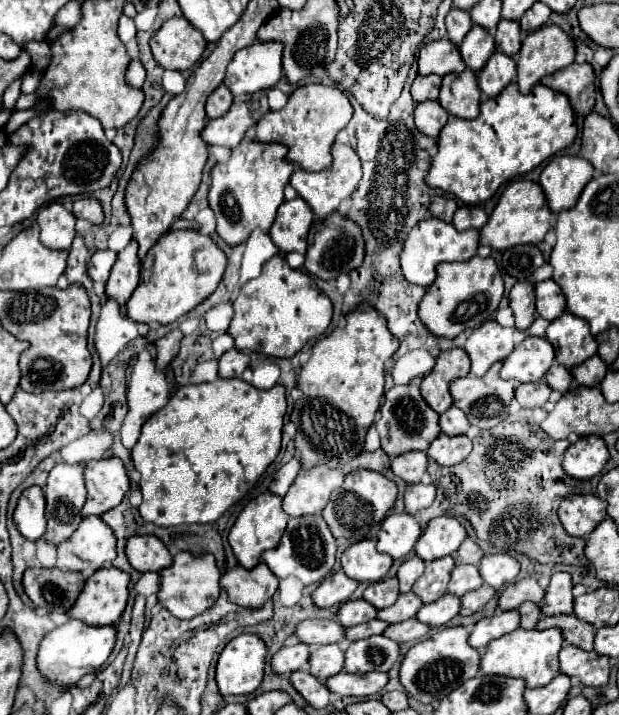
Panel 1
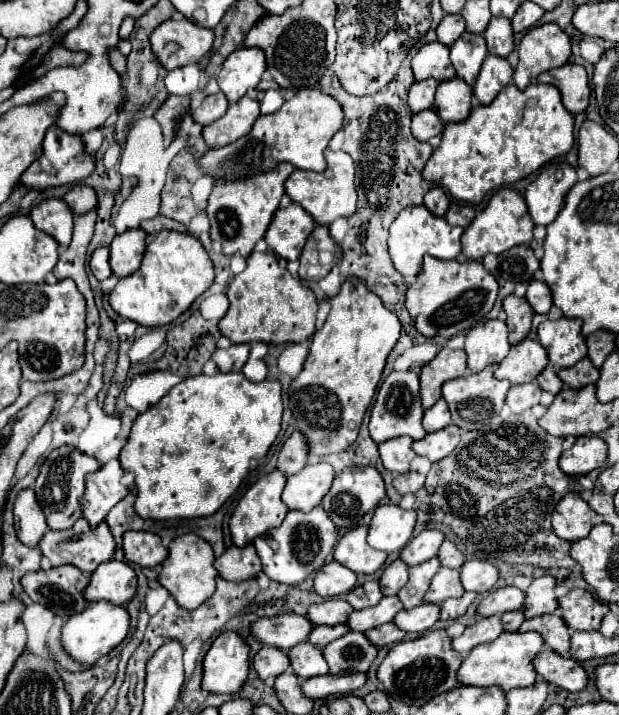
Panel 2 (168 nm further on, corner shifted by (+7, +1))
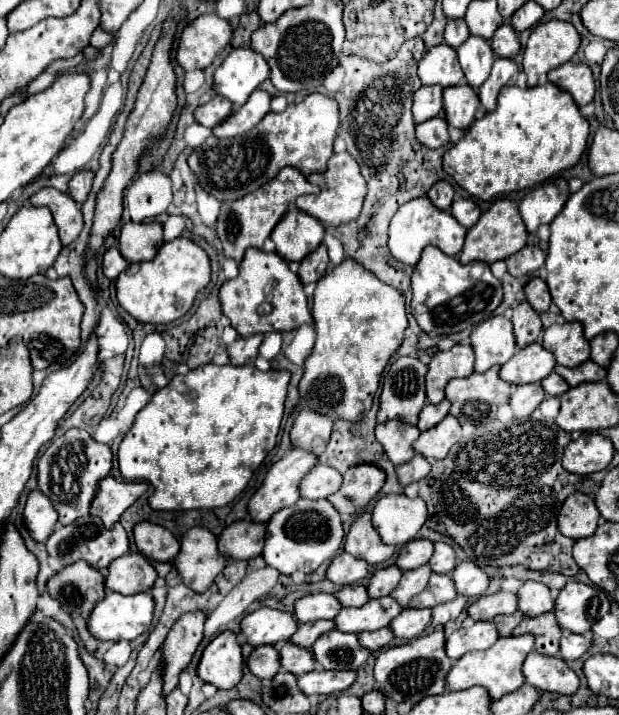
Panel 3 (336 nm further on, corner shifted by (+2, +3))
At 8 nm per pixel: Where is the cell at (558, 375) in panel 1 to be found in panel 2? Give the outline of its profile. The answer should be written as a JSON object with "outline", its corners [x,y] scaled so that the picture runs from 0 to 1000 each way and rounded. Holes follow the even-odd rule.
{"outline":[[[885,509],[866,531],[869,531],[872,543],[889,548],[889,551],[901,551],[901,545],[908,545],[908,534],[905,534],[905,529],[898,523],[898,515],[892,509]]]}

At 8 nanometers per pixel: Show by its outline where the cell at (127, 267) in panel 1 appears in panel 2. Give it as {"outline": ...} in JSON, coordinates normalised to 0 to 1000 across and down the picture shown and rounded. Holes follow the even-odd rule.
{"outline":[[[229,319],[207,322],[194,330],[187,330],[178,341],[178,375],[181,383],[191,389],[204,389],[207,383],[220,380],[226,375],[236,341],[233,341],[236,324]]]}

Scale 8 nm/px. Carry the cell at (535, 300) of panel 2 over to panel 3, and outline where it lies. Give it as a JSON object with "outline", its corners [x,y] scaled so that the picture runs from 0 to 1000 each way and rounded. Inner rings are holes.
{"outline":[[[858,389],[848,403],[845,403],[851,422],[868,434],[868,436],[880,436],[890,428],[890,411],[884,403],[884,394],[877,389]]]}

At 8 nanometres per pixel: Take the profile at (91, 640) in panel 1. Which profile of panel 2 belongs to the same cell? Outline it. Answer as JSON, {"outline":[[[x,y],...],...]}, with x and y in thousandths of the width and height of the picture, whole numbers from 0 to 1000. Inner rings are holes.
{"outline":[[[152,842],[152,845],[142,845],[132,856],[113,862],[110,870],[103,870],[100,903],[120,926],[136,929],[136,931],[152,931],[165,917],[171,917],[204,892],[207,876],[210,870],[207,870],[204,850],[181,848],[174,842]]]}

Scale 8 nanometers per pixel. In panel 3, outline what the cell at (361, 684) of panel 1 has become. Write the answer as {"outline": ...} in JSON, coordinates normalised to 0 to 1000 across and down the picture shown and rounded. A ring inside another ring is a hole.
{"outline":[[[506,937],[480,948],[480,959],[493,973],[506,971],[541,971],[561,965],[574,954],[574,938]]]}

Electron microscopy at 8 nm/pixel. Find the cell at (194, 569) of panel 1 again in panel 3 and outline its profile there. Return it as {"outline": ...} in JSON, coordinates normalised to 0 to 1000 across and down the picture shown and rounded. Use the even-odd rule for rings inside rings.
{"outline":[[[318,736],[296,747],[283,794],[309,825],[331,828],[347,806],[363,794],[363,786],[367,778],[357,778],[351,769],[351,750],[341,741]]]}

